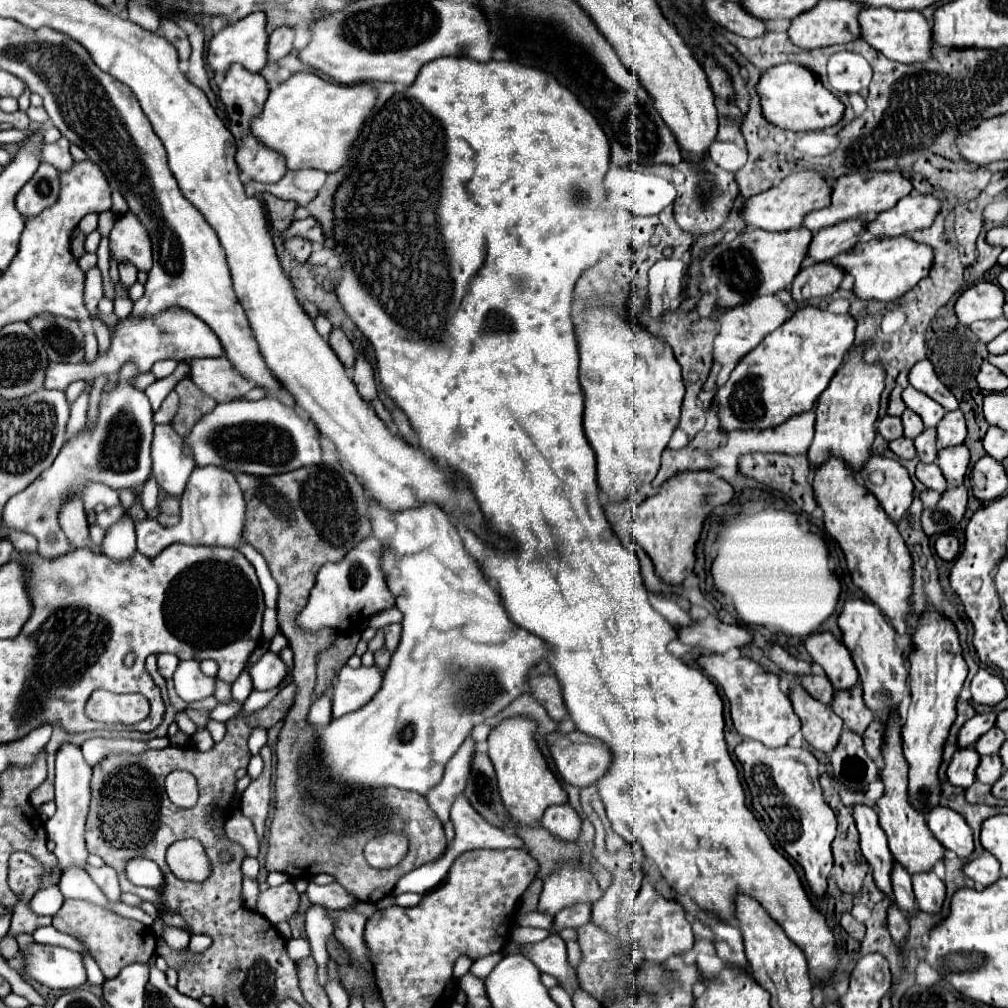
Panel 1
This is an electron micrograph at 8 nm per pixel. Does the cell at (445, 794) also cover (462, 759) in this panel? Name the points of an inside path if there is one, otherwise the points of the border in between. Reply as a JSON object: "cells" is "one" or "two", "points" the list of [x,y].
{"cells":"one","points":[[449,777]]}

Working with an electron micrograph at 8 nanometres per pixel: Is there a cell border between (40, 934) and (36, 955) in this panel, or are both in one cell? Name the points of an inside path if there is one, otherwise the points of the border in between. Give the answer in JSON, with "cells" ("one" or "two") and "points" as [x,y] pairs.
{"cells":"two","points":[[34,943],[71,949],[72,951],[81,953],[83,955]]}

